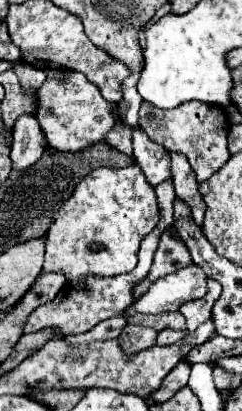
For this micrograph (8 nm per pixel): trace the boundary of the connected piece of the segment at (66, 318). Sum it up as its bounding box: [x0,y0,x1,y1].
[24,181,174,337]

